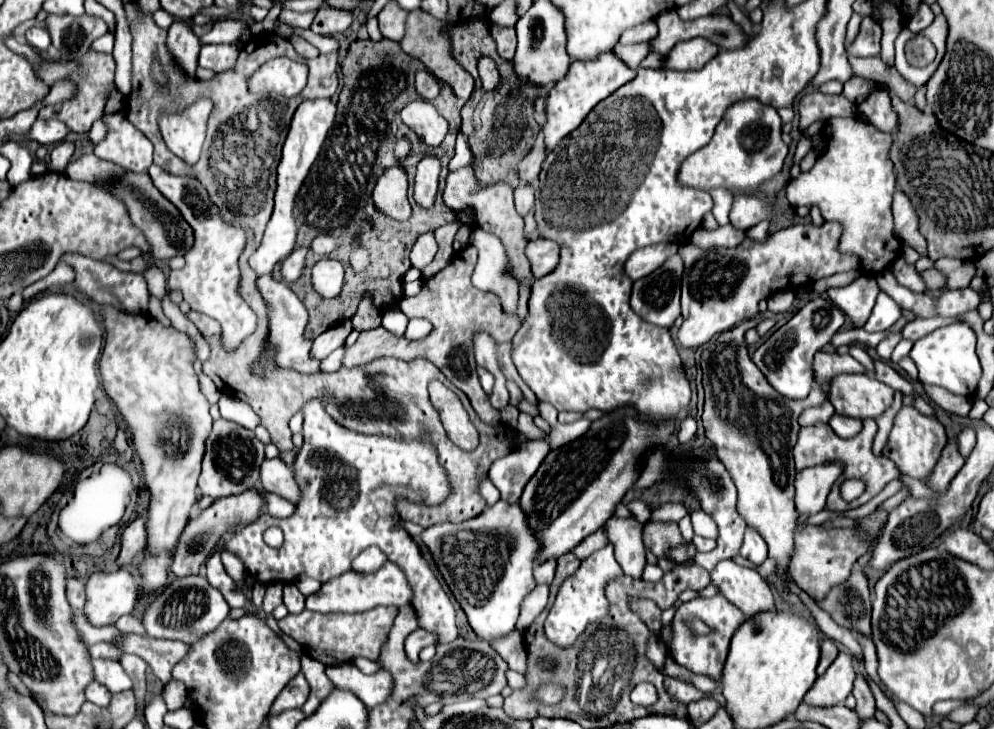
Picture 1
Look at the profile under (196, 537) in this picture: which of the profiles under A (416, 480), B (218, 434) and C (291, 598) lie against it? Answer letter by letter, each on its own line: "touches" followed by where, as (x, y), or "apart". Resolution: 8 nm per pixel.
A: touches (251, 523)
B: touches (236, 494)
C: apart

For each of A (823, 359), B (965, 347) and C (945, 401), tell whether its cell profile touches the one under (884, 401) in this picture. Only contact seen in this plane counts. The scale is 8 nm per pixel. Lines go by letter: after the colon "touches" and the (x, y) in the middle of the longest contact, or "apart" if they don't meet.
A: touches (847, 373)
B: apart
C: apart

